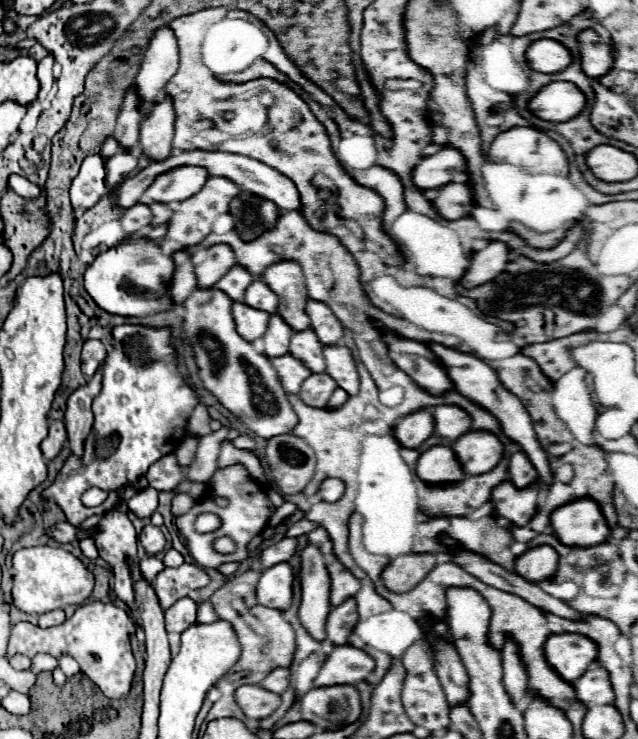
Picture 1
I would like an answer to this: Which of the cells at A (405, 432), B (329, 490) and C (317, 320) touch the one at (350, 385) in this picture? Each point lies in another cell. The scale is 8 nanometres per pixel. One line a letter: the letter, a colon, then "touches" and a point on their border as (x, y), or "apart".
A: apart
B: apart
C: touches (331, 346)

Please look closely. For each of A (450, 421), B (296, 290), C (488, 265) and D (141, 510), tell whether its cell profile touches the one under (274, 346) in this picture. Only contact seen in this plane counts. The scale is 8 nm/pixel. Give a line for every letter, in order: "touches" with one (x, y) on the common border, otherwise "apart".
A: apart
B: touches (284, 322)
C: apart
D: apart

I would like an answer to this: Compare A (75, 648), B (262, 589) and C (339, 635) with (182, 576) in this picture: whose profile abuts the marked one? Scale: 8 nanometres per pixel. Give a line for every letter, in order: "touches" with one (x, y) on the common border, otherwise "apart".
A: apart
B: apart
C: apart

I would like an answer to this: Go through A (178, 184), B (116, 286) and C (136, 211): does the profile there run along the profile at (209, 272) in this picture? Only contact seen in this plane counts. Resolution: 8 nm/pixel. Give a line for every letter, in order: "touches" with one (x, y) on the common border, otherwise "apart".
A: apart
B: apart
C: apart

